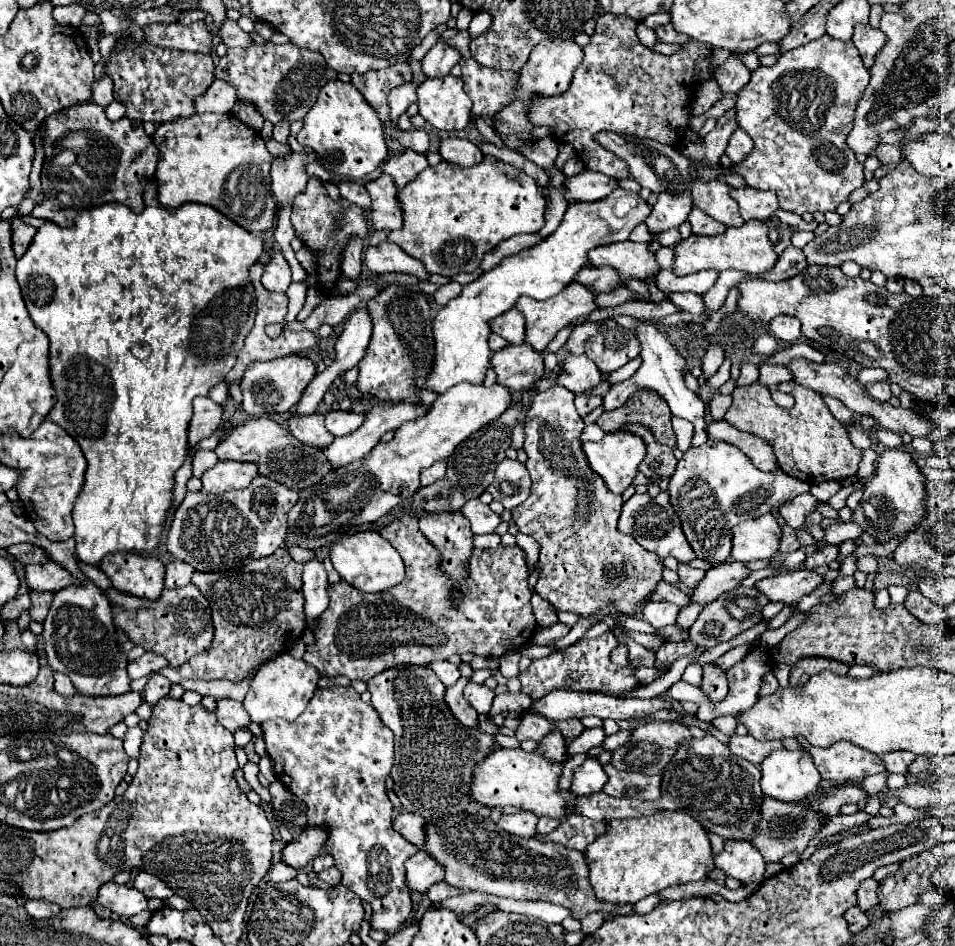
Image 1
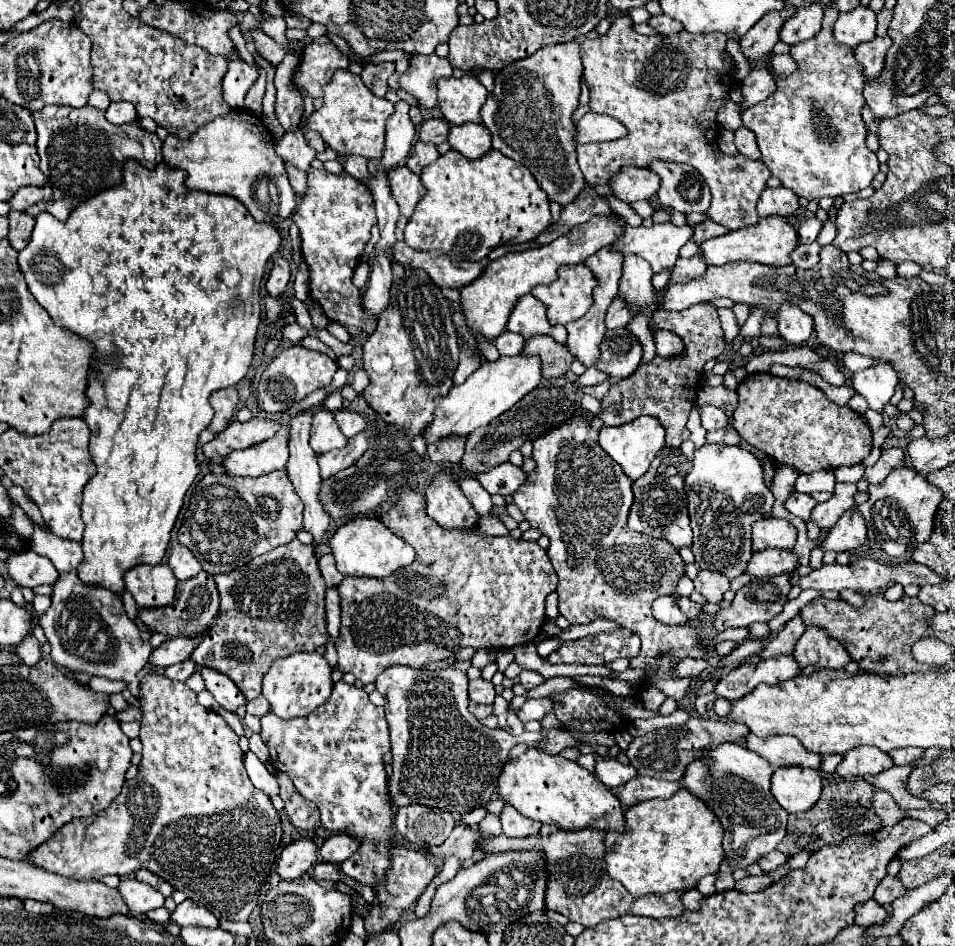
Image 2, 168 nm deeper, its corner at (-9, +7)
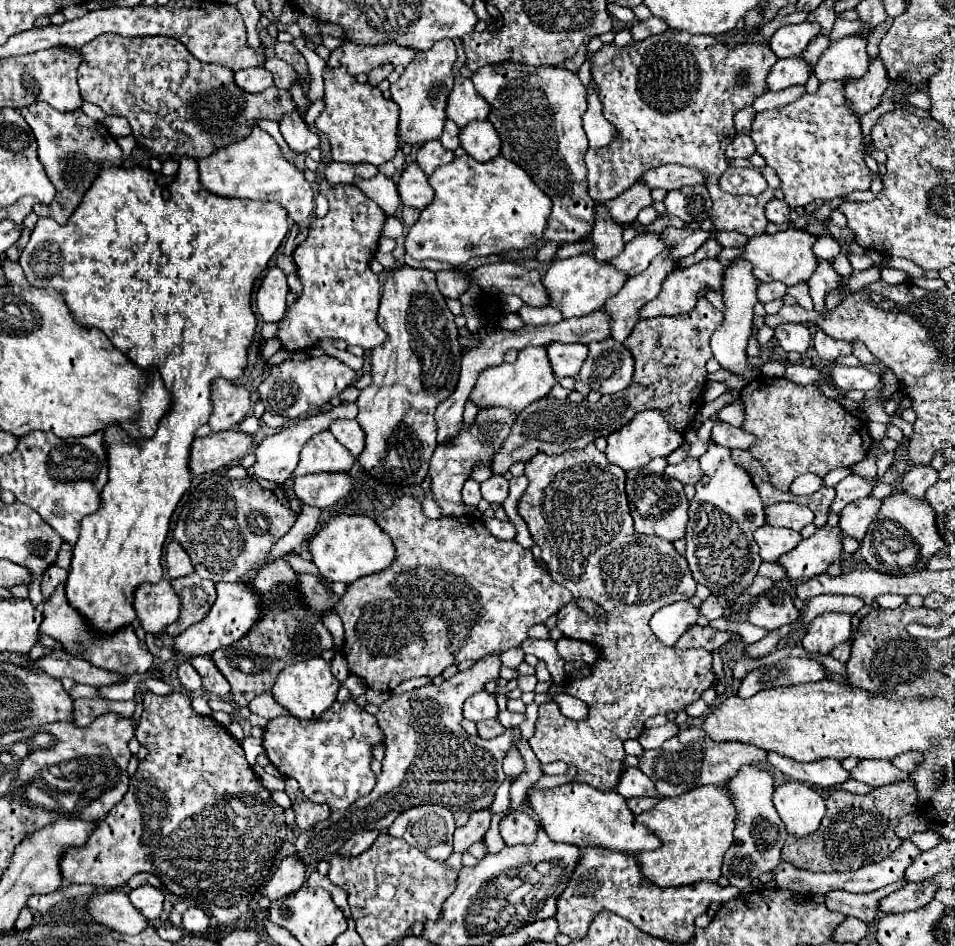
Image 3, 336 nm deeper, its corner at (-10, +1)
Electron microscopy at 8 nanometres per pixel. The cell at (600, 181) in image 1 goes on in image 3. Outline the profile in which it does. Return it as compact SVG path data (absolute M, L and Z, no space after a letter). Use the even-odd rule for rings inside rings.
M660 165L652 171L646 171L642 179L650 189L662 187L666 191L670 189L682 189L686 185L704 185L706 175L702 171L696 171L694 167L680 167L680 165Z

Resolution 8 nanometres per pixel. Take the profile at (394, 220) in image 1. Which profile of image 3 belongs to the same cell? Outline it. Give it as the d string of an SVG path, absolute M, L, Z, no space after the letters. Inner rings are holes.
M410 163L400 179L398 179L398 191L402 197L402 203L406 207L414 207L414 209L424 209L426 205L430 205L430 201L434 199L434 191L428 183L428 175L424 175L424 171L416 165Z

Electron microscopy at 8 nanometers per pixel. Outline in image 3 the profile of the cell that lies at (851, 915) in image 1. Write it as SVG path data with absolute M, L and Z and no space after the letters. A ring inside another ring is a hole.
M902 879L887 885L880 891L862 893L862 895L854 895L854 893L848 893L848 891L832 891L832 893L826 895L826 907L830 911L836 911L836 913L842 913L842 915L850 915L850 917L862 919L866 923L872 923L872 919L878 913L878 909L876 909L878 901L907 883L906 879Z

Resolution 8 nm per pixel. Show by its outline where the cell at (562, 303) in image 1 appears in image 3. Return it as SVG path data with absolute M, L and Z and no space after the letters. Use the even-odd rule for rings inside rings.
M590 253L568 257L568 259L556 259L548 271L542 275L542 283L548 289L548 295L552 299L552 307L560 309L564 319L570 317L582 317L588 315L594 309L604 307L604 303L620 291L620 287L626 283L628 275L612 267L612 263L598 263L592 259Z

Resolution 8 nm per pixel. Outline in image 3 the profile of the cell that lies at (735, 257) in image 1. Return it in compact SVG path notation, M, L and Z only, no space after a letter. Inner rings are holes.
M786 229L778 231L774 235L758 235L748 241L744 247L744 259L748 259L754 265L754 277L758 281L780 281L786 287L798 285L800 281L808 281L814 269L818 267L818 259L812 251L812 245L816 243L816 235L804 231L804 229Z

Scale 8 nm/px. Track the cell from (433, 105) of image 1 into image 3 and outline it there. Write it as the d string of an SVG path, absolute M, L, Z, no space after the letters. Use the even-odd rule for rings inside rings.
M456 77L454 89L448 97L448 119L452 119L460 129L466 127L472 121L484 121L488 119L490 105L486 99L476 91L472 79Z

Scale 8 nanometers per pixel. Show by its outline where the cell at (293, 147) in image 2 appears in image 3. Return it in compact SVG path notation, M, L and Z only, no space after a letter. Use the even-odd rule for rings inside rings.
M292 111L288 115L284 115L284 119L280 119L280 133L286 139L286 143L290 145L290 149L294 153L306 153L312 147L320 145L320 137L316 131L312 131L306 123L304 117L300 115L300 111Z

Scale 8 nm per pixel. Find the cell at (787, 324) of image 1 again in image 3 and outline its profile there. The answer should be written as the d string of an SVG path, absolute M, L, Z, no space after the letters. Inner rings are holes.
M782 323L774 329L774 333L776 333L774 337L778 339L778 343L784 351L806 353L812 343L812 335L810 335L808 327L802 323Z

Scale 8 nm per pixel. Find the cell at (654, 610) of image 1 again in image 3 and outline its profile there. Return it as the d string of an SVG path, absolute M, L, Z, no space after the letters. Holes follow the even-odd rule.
M678 601L656 611L650 619L650 627L664 645L674 645L688 627L696 625L696 619L698 609L690 601Z

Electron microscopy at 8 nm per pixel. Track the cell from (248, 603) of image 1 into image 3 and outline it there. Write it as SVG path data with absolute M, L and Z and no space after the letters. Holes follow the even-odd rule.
M280 557L278 561L272 561L268 567L260 569L250 587L256 589L260 597L264 597L264 615L260 623L244 639L232 643L232 647L224 647L212 653L216 667L228 679L232 687L230 693L240 707L246 707L256 695L268 693L276 681L276 675L284 667L320 657L322 651L334 647L332 635L324 627L322 617L314 615L302 605L296 591L296 573L288 565L286 557Z

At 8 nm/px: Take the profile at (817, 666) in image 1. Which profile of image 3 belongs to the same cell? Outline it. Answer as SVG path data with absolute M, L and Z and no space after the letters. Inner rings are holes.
M826 611L814 617L808 625L808 633L802 641L804 649L810 653L830 653L836 645L850 639L852 615Z

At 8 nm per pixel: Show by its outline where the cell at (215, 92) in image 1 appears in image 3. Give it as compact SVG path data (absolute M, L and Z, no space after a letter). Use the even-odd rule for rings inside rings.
M250 67L236 71L234 79L236 85L248 93L262 93L264 89L272 87L272 73L268 73L266 67Z

